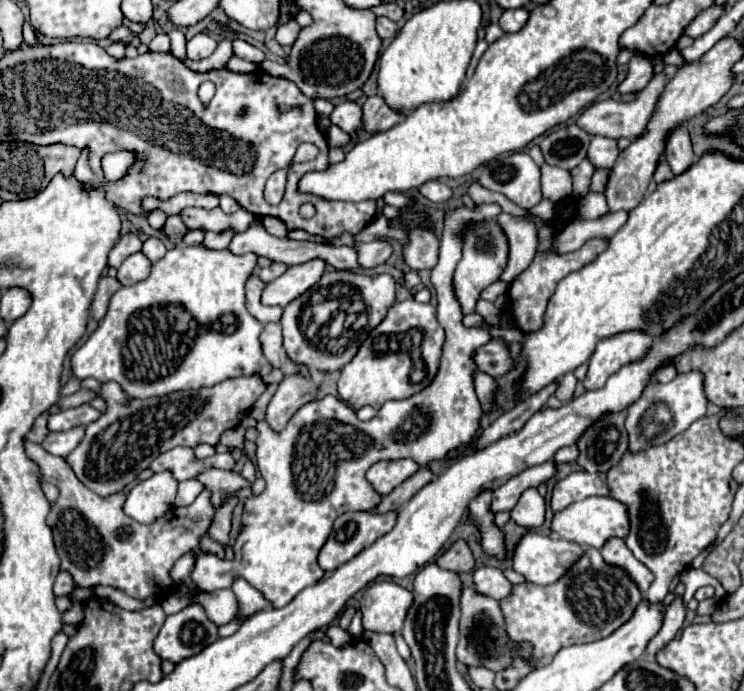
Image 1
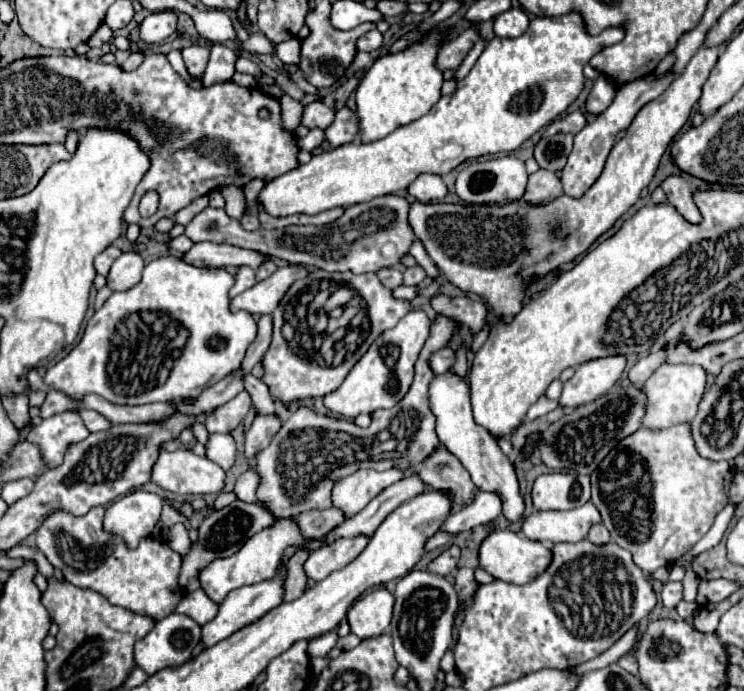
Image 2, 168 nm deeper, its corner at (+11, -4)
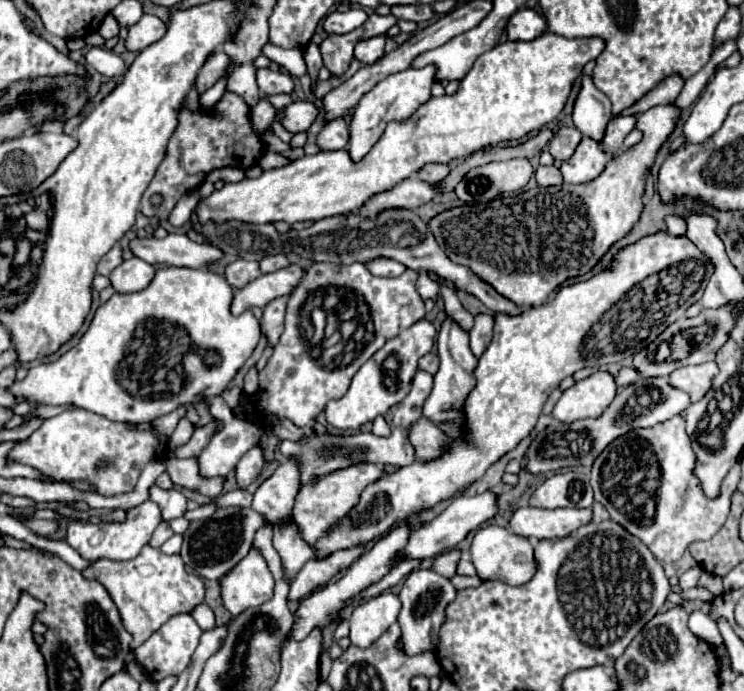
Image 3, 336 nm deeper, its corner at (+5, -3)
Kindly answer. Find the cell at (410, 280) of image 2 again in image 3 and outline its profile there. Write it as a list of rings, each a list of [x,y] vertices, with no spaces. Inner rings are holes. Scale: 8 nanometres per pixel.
[[[419,271],[419,279],[417,279],[415,287],[423,299],[435,299],[439,293],[439,285],[427,275],[427,271]]]

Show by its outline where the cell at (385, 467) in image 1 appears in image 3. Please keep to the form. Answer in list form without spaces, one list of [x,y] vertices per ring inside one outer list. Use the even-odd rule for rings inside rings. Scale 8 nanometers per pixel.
[[[361,463],[361,465],[351,465],[347,469],[329,473],[321,477],[315,485],[301,487],[293,507],[293,521],[301,527],[303,539],[309,543],[315,543],[323,535],[327,535],[327,531],[333,531],[335,527],[339,527],[339,519],[343,519],[343,515],[347,515],[347,511],[351,511],[351,507],[359,503],[359,495],[363,493],[363,487],[375,483],[381,477],[383,477],[383,467],[373,463]]]

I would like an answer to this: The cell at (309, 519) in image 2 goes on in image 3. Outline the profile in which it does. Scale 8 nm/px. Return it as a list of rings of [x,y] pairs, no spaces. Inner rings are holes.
[[[251,507],[217,509],[211,519],[193,521],[183,533],[181,559],[195,575],[203,579],[219,579],[247,555],[247,551],[253,547],[255,533],[265,525],[269,525],[269,521]]]

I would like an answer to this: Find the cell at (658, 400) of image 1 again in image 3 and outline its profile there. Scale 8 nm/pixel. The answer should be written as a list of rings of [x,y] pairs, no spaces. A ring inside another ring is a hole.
[[[709,361],[709,363],[701,363],[701,365],[679,367],[667,377],[667,381],[671,383],[671,387],[685,391],[691,397],[691,405],[693,405],[699,399],[703,399],[703,395],[711,389],[711,381],[715,379],[717,373],[719,373],[717,365],[713,361]]]

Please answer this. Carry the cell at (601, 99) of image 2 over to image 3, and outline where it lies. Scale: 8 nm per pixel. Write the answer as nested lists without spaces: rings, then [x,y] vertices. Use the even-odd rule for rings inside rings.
[[[583,75],[581,91],[573,107],[573,123],[575,127],[591,137],[591,139],[601,139],[607,121],[611,119],[611,101],[603,91],[599,91],[589,77]]]

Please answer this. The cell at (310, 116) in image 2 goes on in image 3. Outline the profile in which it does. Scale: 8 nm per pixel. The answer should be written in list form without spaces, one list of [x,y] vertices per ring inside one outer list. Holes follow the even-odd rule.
[[[295,101],[285,107],[283,125],[291,133],[307,131],[313,125],[313,121],[317,119],[317,115],[319,115],[319,109],[311,101]]]

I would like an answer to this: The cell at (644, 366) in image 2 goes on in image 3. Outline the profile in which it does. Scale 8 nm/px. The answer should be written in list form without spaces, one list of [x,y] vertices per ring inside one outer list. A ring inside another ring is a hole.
[[[623,367],[623,369],[615,375],[615,381],[617,381],[617,385],[629,385],[629,383],[637,381],[639,377],[641,377],[639,371],[635,371],[633,367]]]

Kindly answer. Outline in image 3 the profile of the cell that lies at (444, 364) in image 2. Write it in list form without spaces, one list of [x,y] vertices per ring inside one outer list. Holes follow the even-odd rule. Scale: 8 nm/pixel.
[[[427,353],[427,355],[423,355],[423,357],[419,359],[419,369],[423,369],[423,371],[435,375],[437,369],[439,369],[439,357],[437,357],[435,353]]]

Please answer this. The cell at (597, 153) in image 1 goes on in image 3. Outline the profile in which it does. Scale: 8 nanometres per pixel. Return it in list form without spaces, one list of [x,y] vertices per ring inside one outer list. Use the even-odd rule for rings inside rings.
[[[615,115],[607,123],[607,131],[603,139],[595,143],[595,139],[583,137],[575,155],[561,165],[561,175],[565,183],[587,183],[601,175],[605,165],[613,159],[613,155],[623,147],[623,139],[635,127],[637,115]]]

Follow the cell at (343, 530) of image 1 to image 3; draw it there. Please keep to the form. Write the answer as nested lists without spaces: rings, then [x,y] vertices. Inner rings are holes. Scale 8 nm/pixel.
[[[349,547],[349,549],[339,549],[327,557],[313,557],[303,565],[303,569],[297,573],[295,581],[291,583],[289,589],[289,599],[291,601],[301,601],[315,589],[327,585],[337,573],[347,569],[353,561],[357,561],[363,555],[365,547]]]

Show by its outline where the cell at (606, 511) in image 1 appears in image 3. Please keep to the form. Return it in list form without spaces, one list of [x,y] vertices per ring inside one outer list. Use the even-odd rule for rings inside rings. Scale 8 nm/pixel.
[[[521,507],[513,513],[509,529],[531,541],[567,537],[591,521],[589,509],[537,509]]]

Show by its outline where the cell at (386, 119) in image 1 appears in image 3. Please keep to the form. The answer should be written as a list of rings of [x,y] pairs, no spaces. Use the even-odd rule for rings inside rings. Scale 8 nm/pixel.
[[[333,119],[317,137],[317,145],[323,151],[345,149],[349,143],[349,123],[345,119]]]

